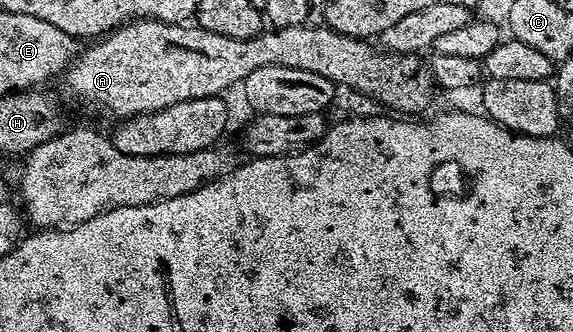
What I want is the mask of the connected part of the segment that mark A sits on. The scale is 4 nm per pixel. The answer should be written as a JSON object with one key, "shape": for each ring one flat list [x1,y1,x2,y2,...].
{"shape":[[135,19,122,23,120,27,108,32,89,47,80,52,64,72,63,80,69,91,85,107,102,111,105,115,114,115,114,120,130,119,133,115,150,115,152,111,167,109,176,103,202,99,212,95,220,96,228,87,235,88,245,80,249,73,264,66,286,66,288,69,307,70,329,78,332,83,350,87,353,91,362,91,369,99,390,107,390,112,421,111,429,103,435,92,433,76,428,66,421,63,416,54,399,55,394,51,378,49,372,42,362,41,344,35,324,25,309,27,300,23,294,27,273,27,262,30,249,39,220,36,207,32,198,25,178,25,163,23,159,19]]}

